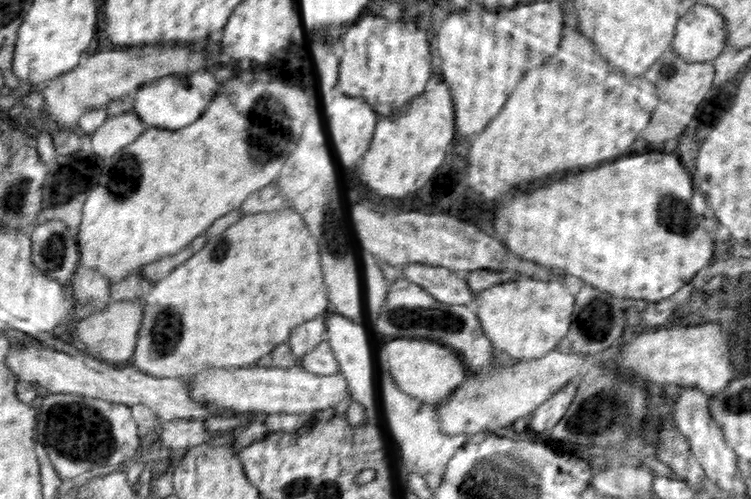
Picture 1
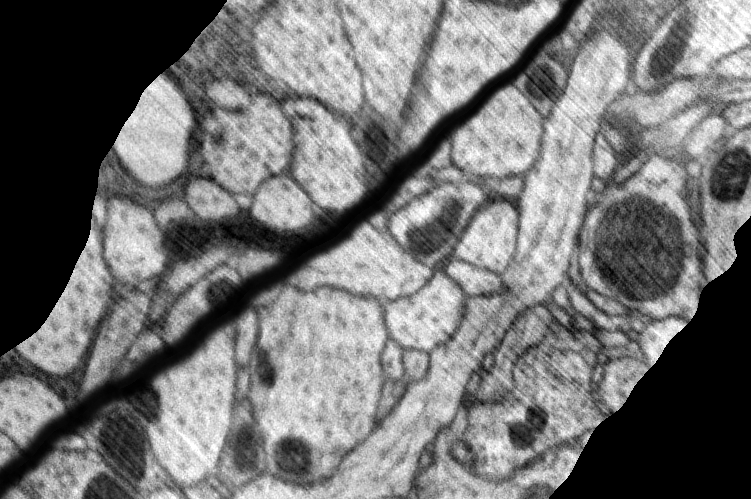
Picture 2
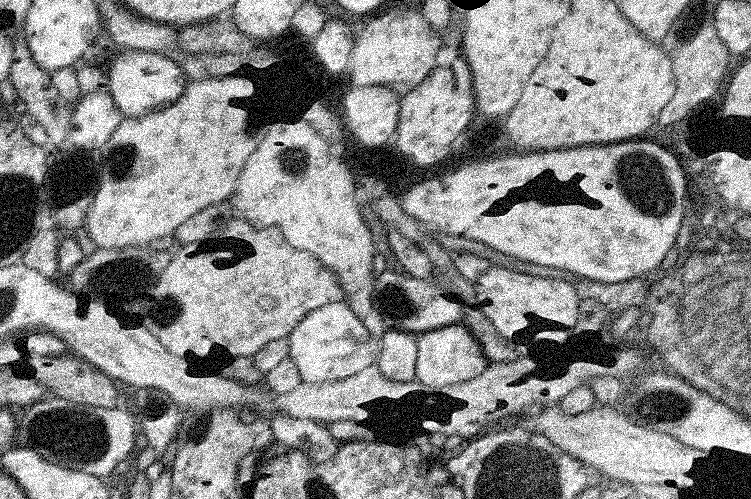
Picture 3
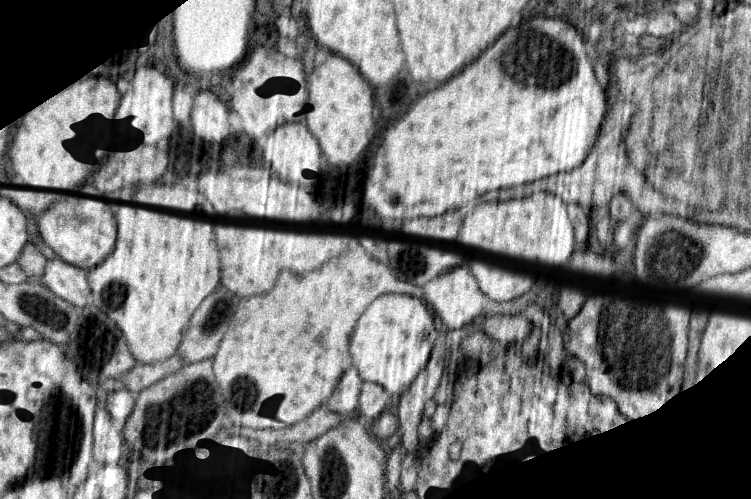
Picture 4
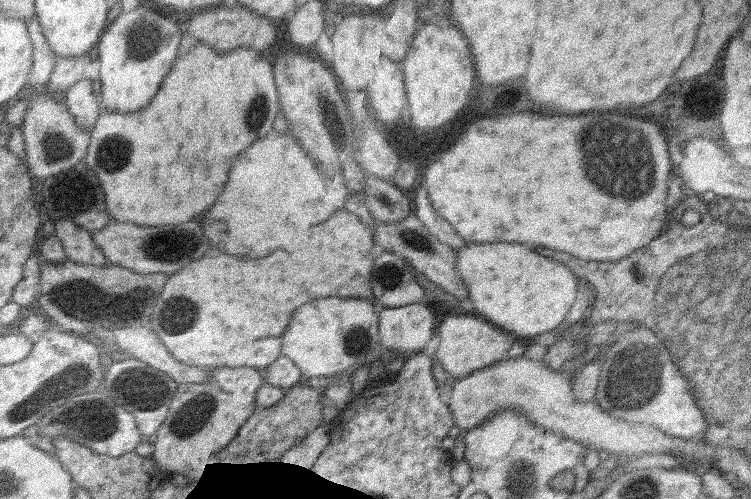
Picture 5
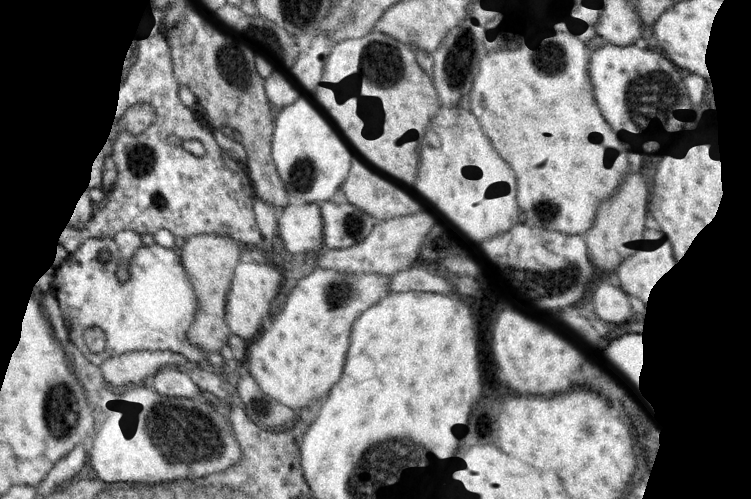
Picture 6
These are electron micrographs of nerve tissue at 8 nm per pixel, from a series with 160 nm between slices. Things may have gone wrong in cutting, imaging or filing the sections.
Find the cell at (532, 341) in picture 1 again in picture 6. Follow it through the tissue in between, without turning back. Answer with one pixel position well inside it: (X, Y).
(298, 360)

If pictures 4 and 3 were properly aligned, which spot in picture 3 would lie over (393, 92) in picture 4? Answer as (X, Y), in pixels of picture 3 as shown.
(494, 117)

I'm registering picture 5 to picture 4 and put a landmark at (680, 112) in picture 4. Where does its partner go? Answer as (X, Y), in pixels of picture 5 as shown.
(721, 283)

